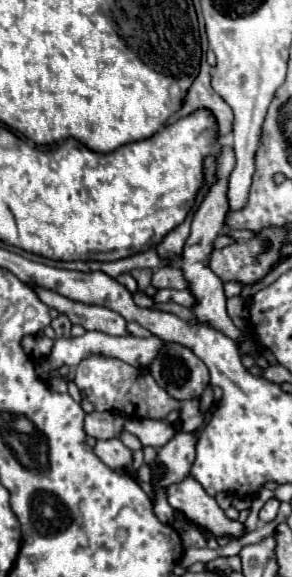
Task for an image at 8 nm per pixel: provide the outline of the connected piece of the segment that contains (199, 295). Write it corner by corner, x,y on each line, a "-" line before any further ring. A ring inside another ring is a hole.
223,145
219,155
217,155
217,163
215,163
215,183
209,187
209,191
205,193
205,199
201,201
199,209
193,215
193,223
191,223
191,235
183,247
183,259
181,259
181,269
185,273
185,279
189,281
189,289
193,293
193,297
197,299
195,307
191,309
193,315
209,327
215,327
219,331
223,331
227,337
231,337
233,341
241,341
241,351
245,353
253,353
253,345
251,341
241,333
241,329
237,329
233,325
233,321
227,315
225,309
225,293
223,293
223,281
207,267
207,259
209,253
213,251
213,239
219,235
219,231
223,231
225,227
225,215
229,211
229,199
227,199
227,181
231,171
235,169
235,153
231,145

